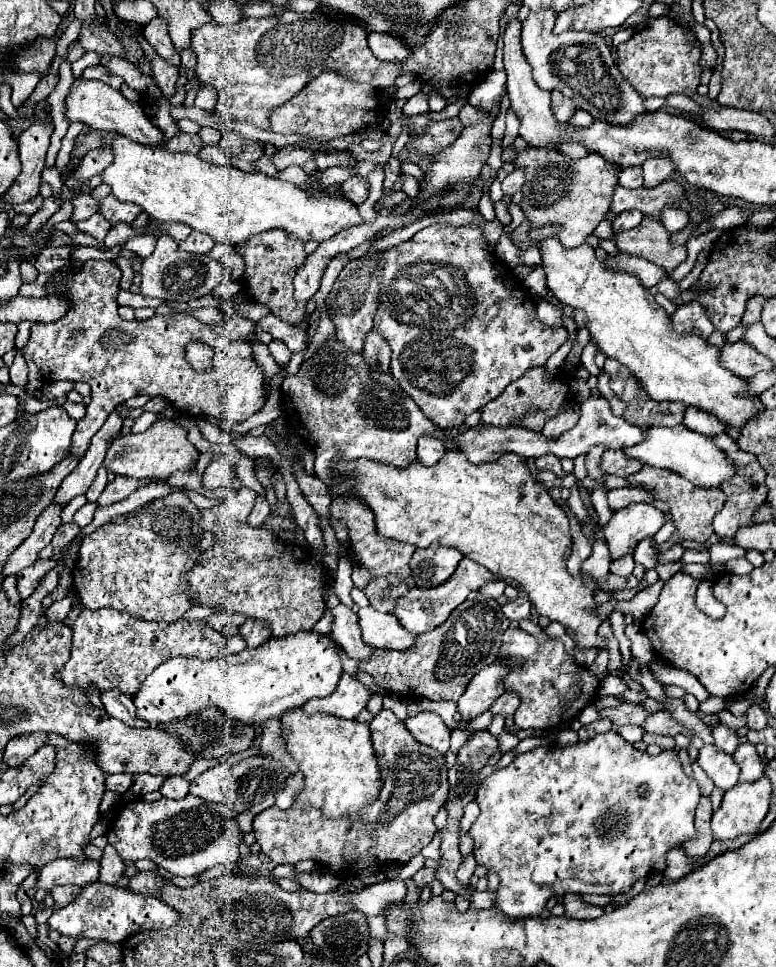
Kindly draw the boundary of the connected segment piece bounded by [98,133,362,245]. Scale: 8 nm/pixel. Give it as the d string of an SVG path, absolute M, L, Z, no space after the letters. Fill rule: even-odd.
M102 133L102 145L98 149L104 149L104 147L108 147L114 153L114 161L100 173L100 177L102 177L102 183L110 185L118 201L130 201L138 205L142 211L146 211L152 219L158 219L158 221L186 223L192 229L206 233L214 237L214 241L220 241L220 243L230 243L230 245L244 243L250 235L268 231L268 229L284 229L288 233L294 233L302 241L310 241L310 239L324 241L342 229L362 223L362 217L358 215L356 205L350 203L348 199L326 197L324 193L310 195L292 183L268 177L264 173L244 173L230 165L228 167L210 165L210 163L204 163L198 155L174 153L162 147L140 145L120 133Z

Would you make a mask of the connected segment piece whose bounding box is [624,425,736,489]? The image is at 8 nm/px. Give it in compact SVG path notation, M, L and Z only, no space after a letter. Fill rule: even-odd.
M684 425L650 427L646 431L646 439L634 447L628 447L624 453L632 459L642 461L644 465L676 471L678 475L692 481L696 487L704 487L704 489L722 487L722 483L730 481L736 475L734 461L730 461L730 457L722 449L718 449L718 445L714 443L712 437L694 433L694 431L686 429Z

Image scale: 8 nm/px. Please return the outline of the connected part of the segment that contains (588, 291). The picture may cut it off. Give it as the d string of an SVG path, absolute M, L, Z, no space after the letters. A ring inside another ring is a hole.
M558 239L540 241L542 247L542 267L546 271L548 289L554 297L570 307L584 309L588 317L590 335L598 341L598 347L606 357L612 357L626 365L642 383L642 387L650 393L654 401L682 401L684 405L694 405L702 411L714 413L728 429L742 429L750 419L758 415L754 407L756 397L746 397L744 391L748 387L748 379L734 377L728 369L720 365L720 349L708 345L698 333L676 333L672 327L672 317L654 301L654 295L642 287L638 277L632 277L624 271L610 271L602 261L594 257L594 249L590 245L580 245L576 249L564 249Z

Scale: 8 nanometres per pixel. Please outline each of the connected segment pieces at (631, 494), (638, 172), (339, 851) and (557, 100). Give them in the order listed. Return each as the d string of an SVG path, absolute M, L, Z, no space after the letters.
M628 487L628 489L612 489L608 491L608 507L610 511L618 511L622 507L628 507L630 503L654 503L656 497L646 491L646 489L636 489L636 487Z
M627 167L620 170L618 183L627 189L635 189L643 185L642 168Z
M382 709L370 723L372 731L372 743L376 751L376 759L380 763L380 777L382 777L382 789L378 797L366 805L366 809L358 815L358 819L326 819L318 809L310 809L308 805L292 805L290 809L278 809L272 805L270 809L264 809L254 817L254 833L256 841L262 847L262 853L266 853L274 863L295 865L298 861L312 859L322 863L328 872L338 873L346 871L346 875L358 875L358 871L374 869L382 863L408 863L414 855L420 853L424 845L428 845L438 831L432 823L432 817L436 811L444 805L446 793L448 793L448 777L444 767L444 755L434 753L434 749L422 745L420 741L414 741L410 733L406 733L406 725L392 713Z
M554 89L552 91L552 111L554 111L554 115L558 117L560 123L568 123L570 117L574 115L574 111L576 111L576 105L574 105L572 99L564 97L558 89Z

